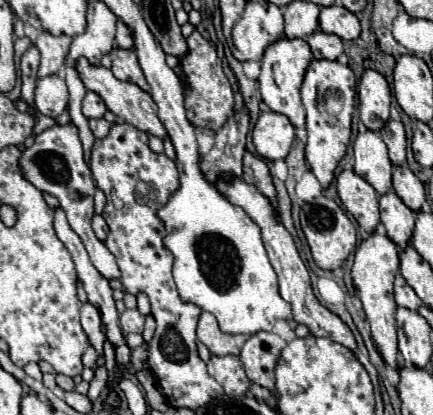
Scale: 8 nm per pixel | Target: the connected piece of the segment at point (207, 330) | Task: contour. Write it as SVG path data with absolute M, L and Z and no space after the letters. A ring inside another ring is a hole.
M202 312L198 320L198 340L214 354L214 356L226 356L226 354L240 354L240 348L246 342L246 336L242 334L224 334L216 326L216 318L212 314Z

